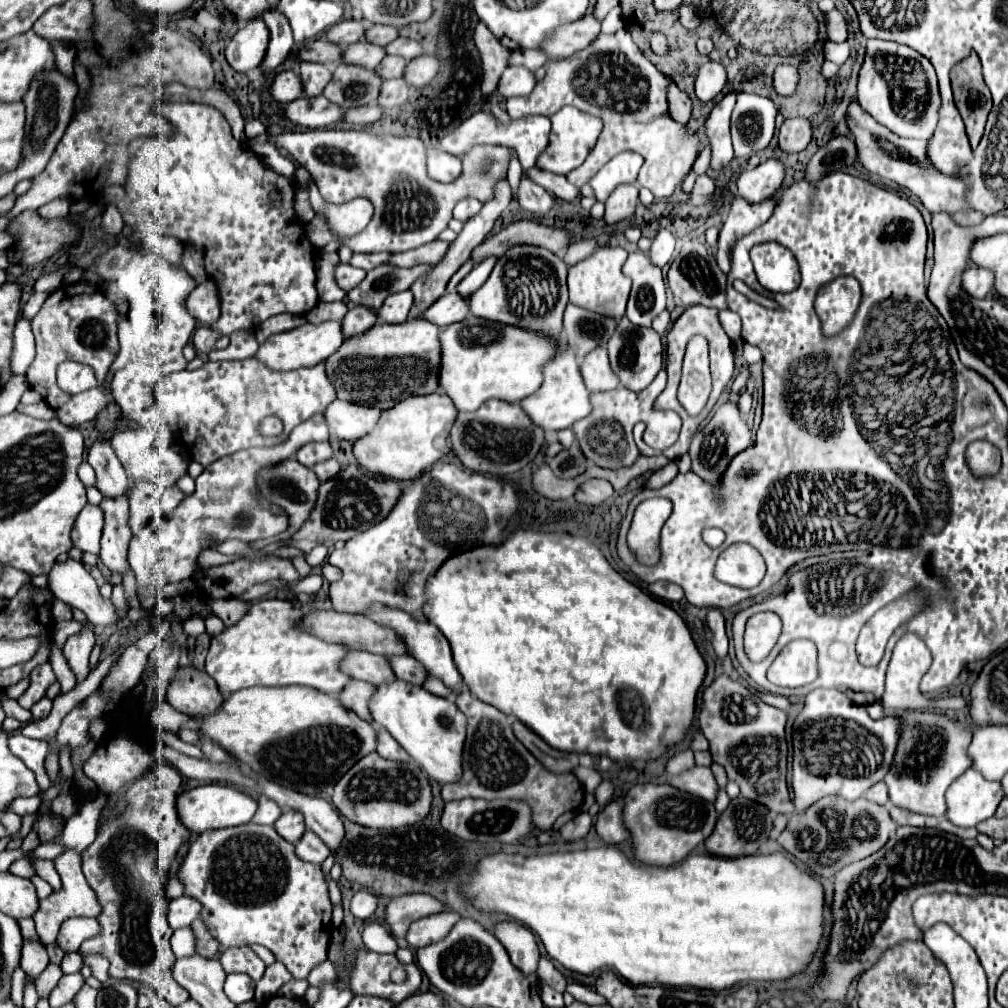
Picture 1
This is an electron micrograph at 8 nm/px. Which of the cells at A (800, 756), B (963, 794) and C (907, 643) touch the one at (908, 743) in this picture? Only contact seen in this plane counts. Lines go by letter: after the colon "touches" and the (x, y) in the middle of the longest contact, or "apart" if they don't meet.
A: touches (896, 747)
B: touches (949, 786)
C: touches (915, 710)

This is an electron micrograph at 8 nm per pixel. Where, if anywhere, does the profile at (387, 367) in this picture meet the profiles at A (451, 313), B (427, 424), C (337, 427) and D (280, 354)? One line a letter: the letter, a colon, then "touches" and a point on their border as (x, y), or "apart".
A: touches (430, 322)
B: touches (409, 397)
C: touches (358, 404)
D: touches (334, 351)

